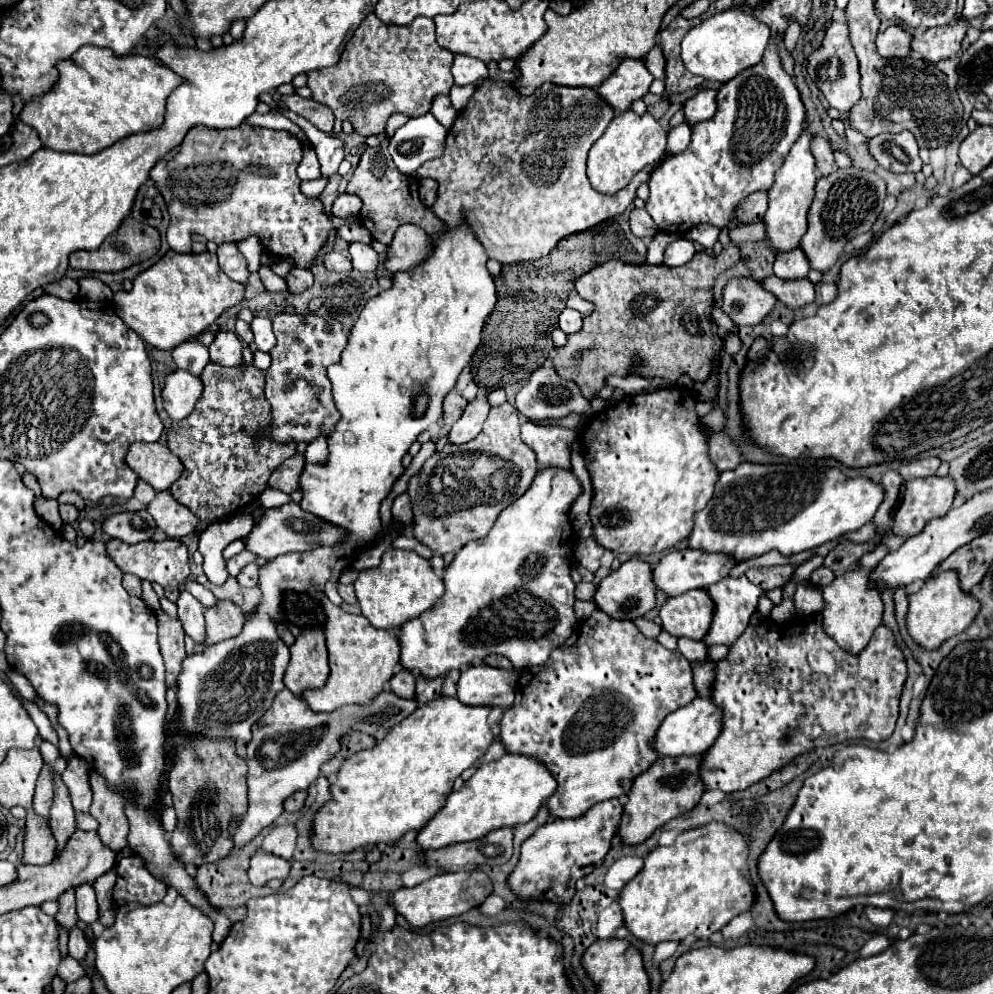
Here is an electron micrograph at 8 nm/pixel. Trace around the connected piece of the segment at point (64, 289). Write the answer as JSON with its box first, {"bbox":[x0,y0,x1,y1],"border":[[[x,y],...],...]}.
{"bbox":[43,277,79,299],"border":[[[63,277],[61,281],[55,281],[55,283],[47,283],[47,285],[43,285],[43,289],[45,289],[45,293],[61,297],[61,299],[77,299],[79,297],[79,283],[69,277]]]}

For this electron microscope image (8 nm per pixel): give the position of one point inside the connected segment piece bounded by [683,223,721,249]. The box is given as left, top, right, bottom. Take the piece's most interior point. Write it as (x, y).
(707, 236)

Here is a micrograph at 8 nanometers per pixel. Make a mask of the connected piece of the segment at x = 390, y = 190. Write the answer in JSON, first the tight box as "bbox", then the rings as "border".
{"bbox":[347,115,443,245],"border":[[[393,115],[393,119],[389,119],[387,123],[387,141],[381,143],[379,147],[373,147],[373,149],[365,149],[365,153],[361,155],[361,161],[359,161],[359,167],[355,169],[353,173],[353,179],[349,181],[347,185],[347,193],[353,193],[353,195],[359,195],[363,199],[363,209],[361,209],[361,223],[369,229],[369,233],[373,235],[373,239],[389,245],[393,241],[393,235],[397,231],[397,227],[405,225],[405,223],[411,223],[411,217],[413,213],[417,213],[417,225],[421,229],[425,229],[431,237],[437,237],[441,231],[443,231],[443,225],[441,221],[433,215],[433,211],[429,207],[425,207],[419,199],[419,193],[417,193],[417,179],[413,177],[405,177],[403,173],[397,171],[391,155],[387,153],[387,147],[389,147],[389,139],[393,135],[393,131],[397,131],[397,127],[401,127],[403,123],[407,123],[409,117],[405,115]]]}

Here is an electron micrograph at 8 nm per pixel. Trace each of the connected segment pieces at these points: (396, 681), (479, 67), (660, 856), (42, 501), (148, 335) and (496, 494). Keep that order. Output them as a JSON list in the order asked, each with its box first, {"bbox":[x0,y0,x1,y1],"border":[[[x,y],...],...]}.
[{"bbox":[389,669,415,699],"border":[[[401,669],[399,673],[395,673],[389,683],[391,683],[391,691],[397,693],[399,697],[409,699],[415,695],[415,677],[407,669]]]},{"bbox":[453,55,489,87],"border":[[[455,55],[453,77],[455,77],[455,85],[459,85],[459,87],[473,85],[481,79],[487,79],[489,69],[481,59],[475,59],[475,57],[469,57],[469,55]]]},{"bbox":[619,823,755,943],"border":[[[707,823],[677,835],[673,845],[655,847],[647,857],[643,869],[631,879],[619,895],[619,905],[623,909],[625,927],[647,943],[661,943],[665,939],[685,939],[687,935],[697,935],[699,939],[709,939],[713,933],[721,931],[733,917],[741,915],[753,907],[755,891],[749,881],[749,835],[737,833],[737,829],[723,823]]]},{"bbox":[35,495,63,529],"border":[[[43,495],[35,497],[35,511],[37,515],[41,515],[41,519],[45,519],[53,529],[61,529],[63,521],[59,517],[59,503],[55,499],[47,499]]]},{"bbox":[113,251,245,349],"border":[[[167,251],[153,267],[149,267],[147,271],[139,273],[133,279],[133,289],[129,293],[125,293],[125,291],[115,293],[113,303],[117,307],[117,313],[125,321],[125,325],[131,327],[133,331],[137,331],[145,343],[149,343],[151,347],[157,347],[157,349],[173,349],[189,339],[195,339],[203,331],[207,331],[223,311],[235,307],[243,299],[245,299],[245,285],[229,279],[221,271],[215,253],[203,251],[203,253],[183,255],[183,253]]]},{"bbox":[409,403,537,555],"border":[[[503,403],[493,407],[483,431],[465,445],[447,445],[429,457],[419,473],[409,479],[409,499],[413,499],[413,533],[415,537],[437,555],[457,553],[469,541],[483,539],[499,513],[509,507],[517,497],[525,495],[537,473],[537,455],[519,437],[519,413],[513,405]]]}]

